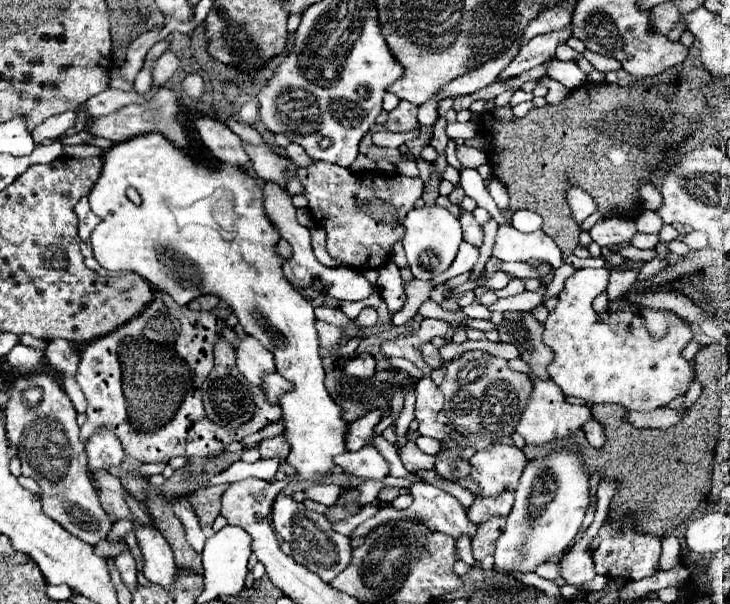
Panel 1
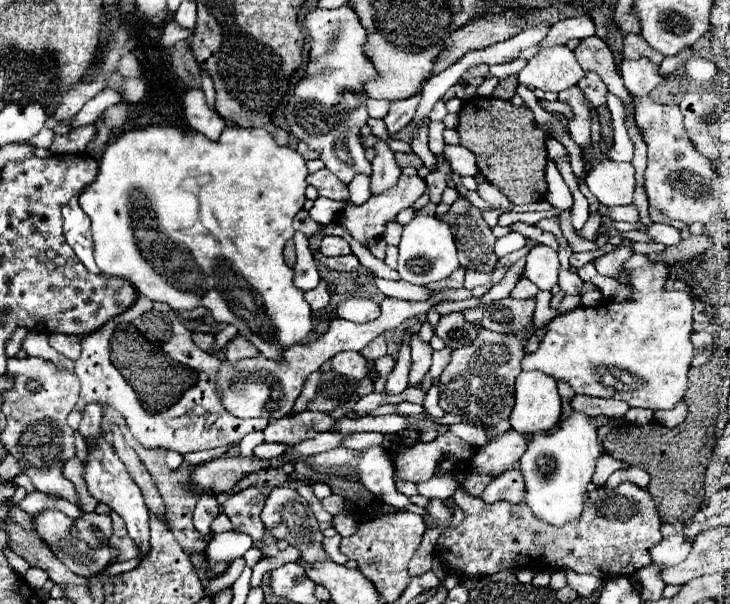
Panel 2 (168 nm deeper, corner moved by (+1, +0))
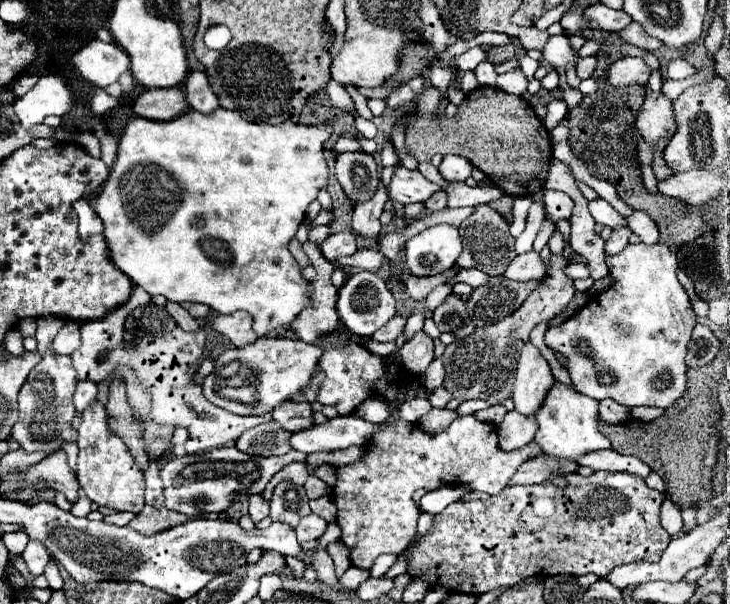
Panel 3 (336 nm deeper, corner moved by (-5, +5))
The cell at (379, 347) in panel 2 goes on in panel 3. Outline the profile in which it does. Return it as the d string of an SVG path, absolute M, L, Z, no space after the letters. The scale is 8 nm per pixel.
M394 315L382 329L378 329L372 337L374 337L376 341L396 341L396 337L404 331L404 325L406 325L406 317Z

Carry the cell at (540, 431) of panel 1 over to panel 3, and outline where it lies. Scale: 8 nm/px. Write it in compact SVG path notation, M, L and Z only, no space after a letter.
M528 341L522 349L516 369L516 383L512 399L516 409L524 415L534 415L534 411L542 405L546 391L554 385L550 367L540 351Z

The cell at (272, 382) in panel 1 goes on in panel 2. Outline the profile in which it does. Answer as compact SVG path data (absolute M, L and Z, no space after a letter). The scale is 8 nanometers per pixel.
M464 288L436 292L430 302L406 302L406 300L398 300L398 298L384 298L384 302L380 304L382 314L376 320L372 320L368 324L356 324L350 320L332 318L328 332L324 336L320 336L316 342L296 344L296 346L288 348L284 352L284 358L286 358L284 364L278 364L278 362L268 360L264 356L246 358L246 360L240 360L240 364L226 364L226 360L224 360L222 368L218 372L218 386L222 390L224 406L232 416L238 416L238 418L256 418L256 416L284 418L290 412L290 408L294 406L296 398L300 396L308 374L318 370L328 358L336 356L338 352L344 352L344 350L360 352L376 336L380 336L388 330L400 328L406 320L410 320L414 316L426 314L430 310L430 306L434 306L440 300L468 300L468 298L472 298L472 292L464 290Z

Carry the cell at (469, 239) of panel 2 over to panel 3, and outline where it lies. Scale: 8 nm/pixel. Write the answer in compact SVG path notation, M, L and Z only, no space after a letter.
M488 205L476 207L476 213L470 215L470 219L466 219L466 223L462 223L460 235L462 235L462 243L464 243L464 249L456 261L460 267L468 267L468 269L476 267L488 275L502 275L506 271L506 267L512 263L512 259L516 257L514 237L508 231L508 223L496 211L492 211Z

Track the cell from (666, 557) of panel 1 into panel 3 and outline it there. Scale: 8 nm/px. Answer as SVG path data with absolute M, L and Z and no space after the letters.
M666 497L662 503L662 527L666 533L676 535L683 528L683 520L680 517L680 509Z

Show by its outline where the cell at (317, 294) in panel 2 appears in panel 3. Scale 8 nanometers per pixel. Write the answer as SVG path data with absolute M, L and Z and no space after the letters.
M306 241L304 253L310 257L312 267L316 269L316 281L312 281L314 303L294 319L294 323L290 325L290 331L296 335L296 339L312 343L320 335L328 335L340 325L340 319L336 313L338 289L330 283L334 265L322 257L320 247L312 241Z

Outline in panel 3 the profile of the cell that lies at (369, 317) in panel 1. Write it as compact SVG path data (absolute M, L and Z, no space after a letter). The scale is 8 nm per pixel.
M360 271L346 279L346 283L338 291L338 315L348 325L348 329L358 337L370 337L378 331L394 313L396 313L396 299L394 293L386 287L386 281L380 279L372 271Z

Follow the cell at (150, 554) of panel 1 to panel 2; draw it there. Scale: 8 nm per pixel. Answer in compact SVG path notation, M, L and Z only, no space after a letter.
M100 440L100 444L96 444L96 448L88 448L88 460L84 464L86 464L84 478L88 478L90 494L98 502L108 504L114 512L118 512L124 518L126 528L128 528L128 536L138 546L140 562L146 560L150 554L150 548L152 548L150 546L150 516L148 516L148 508L144 504L144 498L140 494L140 488L130 478L124 462L118 458L118 454L114 452L114 448L108 440Z

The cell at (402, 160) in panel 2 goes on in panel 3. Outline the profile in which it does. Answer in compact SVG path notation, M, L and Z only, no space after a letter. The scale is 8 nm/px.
M426 87L414 109L414 119L410 121L406 129L406 147L418 161L430 161L432 155L460 155L466 157L476 169L480 169L494 185L498 185L504 193L510 193L514 197L524 197L540 191L546 181L548 165L552 161L552 139L544 123L536 117L534 107L518 97L500 91L498 87L478 87L472 93L464 97L464 101L458 105L458 111L454 117L446 117L446 113L438 109L440 103L440 91L436 87Z

